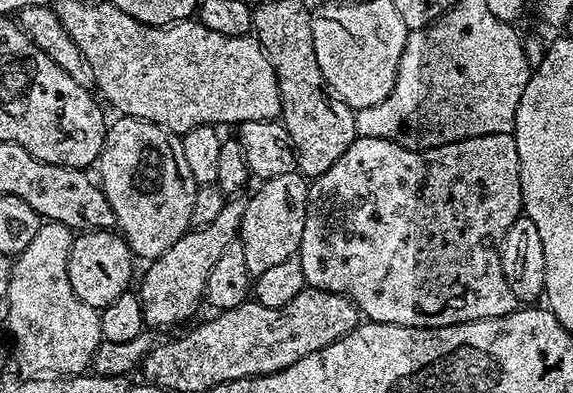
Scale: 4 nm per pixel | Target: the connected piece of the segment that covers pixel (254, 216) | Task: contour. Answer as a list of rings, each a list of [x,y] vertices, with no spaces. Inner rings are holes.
[[[293,171],[277,174],[277,178],[264,180],[258,186],[260,188],[247,200],[237,237],[245,246],[245,266],[249,266],[249,274],[253,278],[285,262],[285,258],[296,255],[301,238],[307,235],[308,181],[298,171]]]

